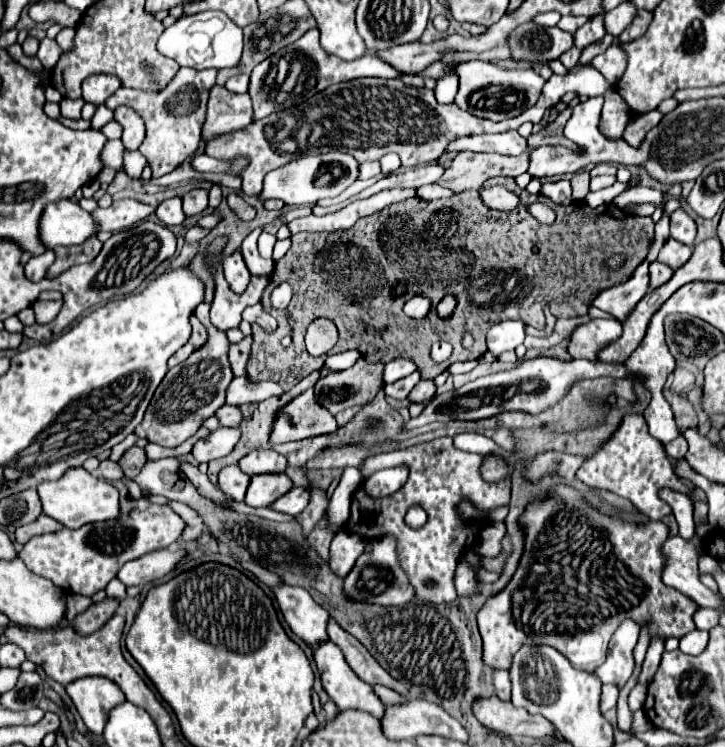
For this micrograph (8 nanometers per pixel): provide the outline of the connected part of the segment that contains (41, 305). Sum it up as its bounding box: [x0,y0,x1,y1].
[33,300,63,324]

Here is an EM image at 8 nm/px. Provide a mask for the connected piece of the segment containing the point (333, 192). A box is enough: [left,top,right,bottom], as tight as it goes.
[261,150,359,206]

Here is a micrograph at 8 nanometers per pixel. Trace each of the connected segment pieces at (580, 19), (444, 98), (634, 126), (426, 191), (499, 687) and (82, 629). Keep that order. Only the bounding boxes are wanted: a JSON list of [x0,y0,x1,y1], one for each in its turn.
[[557,16,587,32],[435,60,459,104],[623,110,663,146],[417,184,454,200],[493,672,511,700],[73,598,119,636]]

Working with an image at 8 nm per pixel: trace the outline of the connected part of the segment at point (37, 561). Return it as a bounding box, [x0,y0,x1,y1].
[19,504,185,596]

